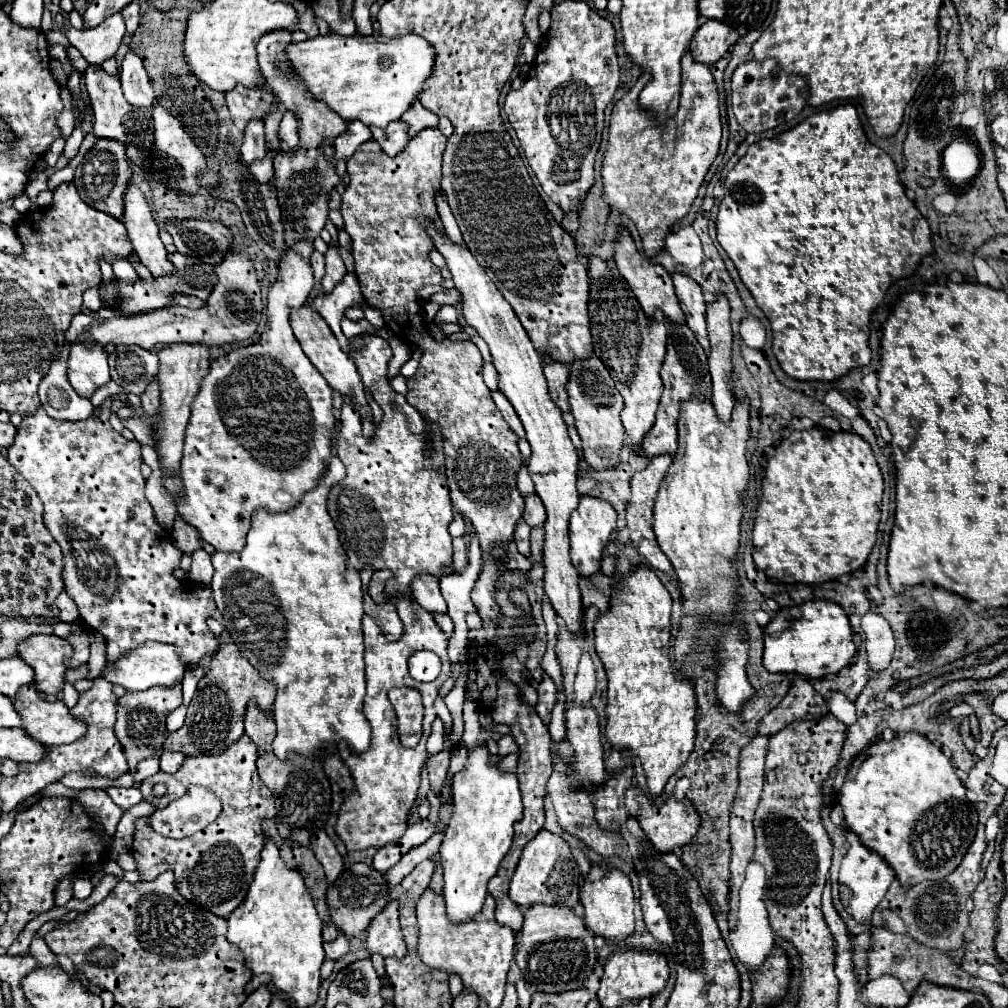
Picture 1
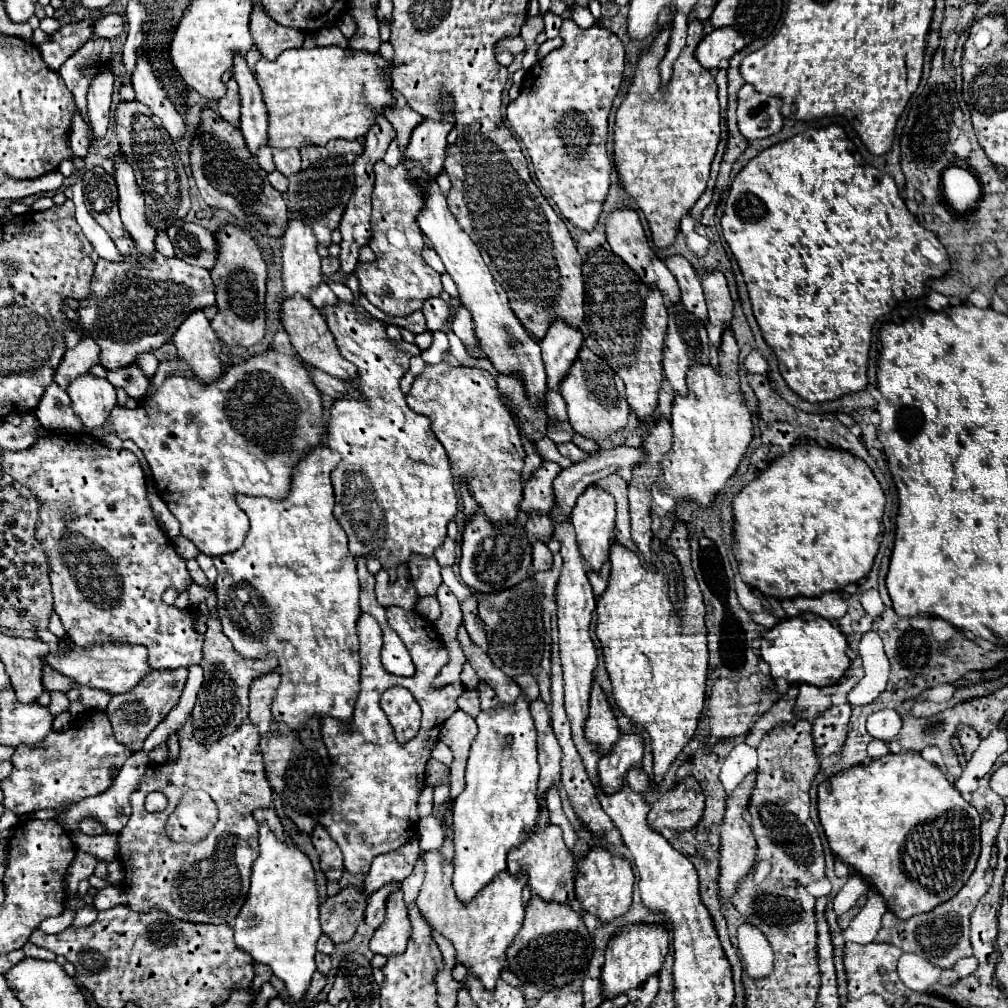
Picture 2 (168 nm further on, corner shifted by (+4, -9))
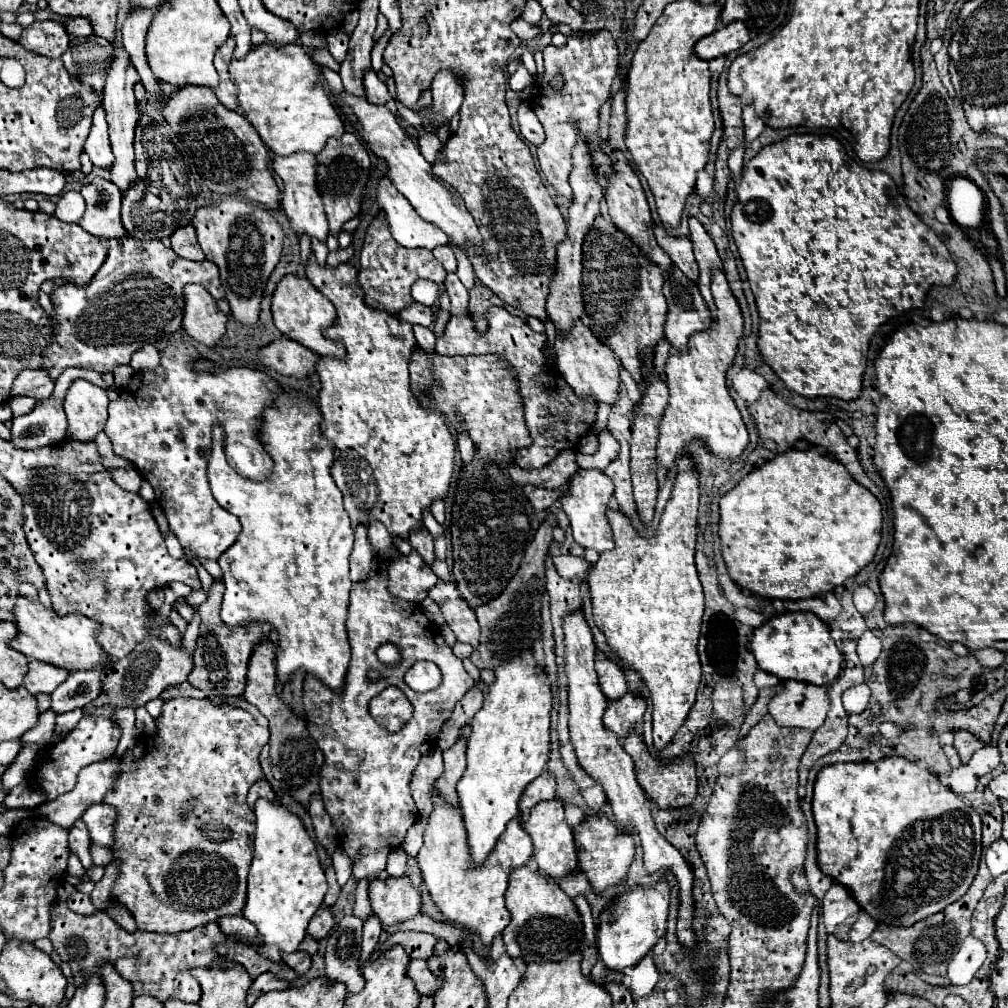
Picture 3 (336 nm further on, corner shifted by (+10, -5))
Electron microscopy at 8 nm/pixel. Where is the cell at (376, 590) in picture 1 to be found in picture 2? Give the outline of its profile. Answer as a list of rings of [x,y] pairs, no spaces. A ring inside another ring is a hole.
[[[402,567],[402,579],[390,583],[388,573],[380,569],[376,573],[376,599],[382,607],[398,605],[402,609],[416,607],[416,591],[412,591],[412,583],[408,583],[408,569]]]

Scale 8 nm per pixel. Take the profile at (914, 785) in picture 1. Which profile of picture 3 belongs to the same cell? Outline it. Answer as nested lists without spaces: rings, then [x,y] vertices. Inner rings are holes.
[[[886,757],[886,759],[880,759],[876,763],[864,761],[864,763],[826,765],[818,773],[816,783],[814,783],[812,813],[814,813],[814,821],[816,821],[816,829],[818,829],[816,851],[818,851],[818,865],[820,865],[822,873],[828,875],[830,879],[834,879],[836,883],[844,885],[846,889],[850,889],[852,897],[862,907],[862,911],[866,911],[878,923],[894,925],[894,927],[910,927],[916,921],[922,921],[922,919],[938,913],[938,911],[944,911],[950,903],[958,901],[968,891],[968,887],[972,885],[972,881],[978,873],[980,855],[982,855],[982,835],[980,835],[982,821],[980,821],[980,815],[976,811],[972,811],[970,805],[966,805],[962,801],[962,797],[958,797],[948,787],[944,787],[936,775],[932,775],[928,769],[920,767],[918,763],[908,761],[904,757]]]

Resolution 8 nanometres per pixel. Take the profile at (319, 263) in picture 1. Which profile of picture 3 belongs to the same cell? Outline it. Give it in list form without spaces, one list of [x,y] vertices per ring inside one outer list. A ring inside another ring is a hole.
[[[348,247],[348,249],[336,249],[336,251],[330,251],[326,263],[328,263],[328,265],[340,265],[340,263],[348,261],[352,255],[354,255],[354,247]]]

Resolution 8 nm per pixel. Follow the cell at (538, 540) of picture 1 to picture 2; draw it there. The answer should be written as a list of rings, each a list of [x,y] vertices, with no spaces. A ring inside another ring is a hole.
[[[530,515],[526,523],[526,535],[542,543],[548,543],[552,537],[552,521],[548,515]]]

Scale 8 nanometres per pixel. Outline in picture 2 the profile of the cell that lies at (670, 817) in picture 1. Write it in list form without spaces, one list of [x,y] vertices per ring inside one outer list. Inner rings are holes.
[[[630,769],[628,775],[626,775],[628,787],[632,791],[636,791],[638,795],[644,795],[646,803],[650,805],[650,813],[648,813],[650,829],[654,829],[656,833],[662,833],[662,829],[668,829],[668,831],[674,831],[674,833],[692,831],[698,825],[698,821],[702,817],[702,811],[704,811],[704,795],[702,795],[700,785],[694,779],[686,779],[680,785],[676,785],[674,789],[670,789],[668,793],[658,793],[654,789],[650,789],[646,779],[648,777],[644,775],[642,769]]]

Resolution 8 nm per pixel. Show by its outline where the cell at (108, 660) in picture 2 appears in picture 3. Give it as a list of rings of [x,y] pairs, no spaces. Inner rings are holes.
[[[22,593],[18,595],[16,607],[14,607],[14,617],[16,617],[16,627],[18,635],[10,639],[10,647],[24,653],[26,657],[40,659],[46,663],[52,663],[56,667],[64,667],[68,671],[84,671],[92,669],[98,663],[110,659],[102,647],[98,647],[96,633],[100,631],[98,623],[92,619],[80,615],[80,613],[68,613],[68,615],[58,615],[54,609],[44,607],[38,599],[30,601]]]

